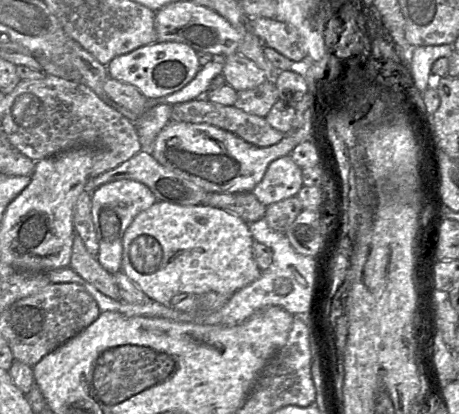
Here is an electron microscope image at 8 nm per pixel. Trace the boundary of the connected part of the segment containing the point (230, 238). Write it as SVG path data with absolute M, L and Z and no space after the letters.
M157 201L150 208L139 213L125 231L123 237L121 270L150 298L150 300L157 301L158 303L179 312L188 314L206 314L219 310L227 303L235 292L246 287L261 276L262 271L259 269L252 253L253 242L254 239L248 228L248 224L232 212L207 205L182 206Z

